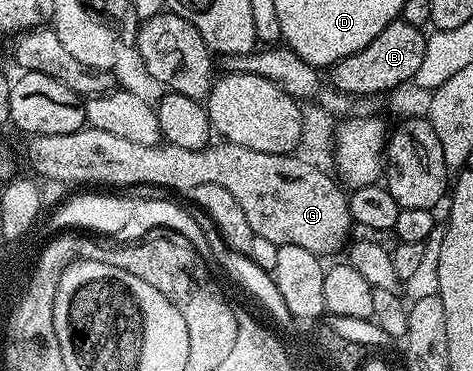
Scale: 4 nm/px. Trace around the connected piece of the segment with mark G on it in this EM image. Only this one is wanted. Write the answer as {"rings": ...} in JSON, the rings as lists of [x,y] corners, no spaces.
{"rings":[[[82,128],[75,132],[47,136],[35,134],[24,139],[25,158],[34,170],[34,175],[42,174],[53,182],[70,182],[75,188],[81,188],[86,182],[89,188],[111,188],[120,186],[126,188],[133,185],[155,185],[164,187],[169,192],[181,190],[187,192],[191,188],[199,188],[199,184],[218,182],[235,196],[239,208],[243,208],[247,220],[251,223],[254,235],[263,240],[271,240],[277,247],[283,245],[298,245],[307,252],[318,256],[326,256],[337,249],[341,240],[351,234],[351,219],[349,216],[349,200],[346,191],[341,191],[333,183],[330,173],[320,171],[319,168],[303,164],[293,154],[272,154],[271,152],[255,152],[251,148],[243,148],[243,144],[218,141],[192,150],[179,148],[168,144],[148,146],[147,144],[132,143],[123,140],[111,132],[99,131],[92,128]]]}

